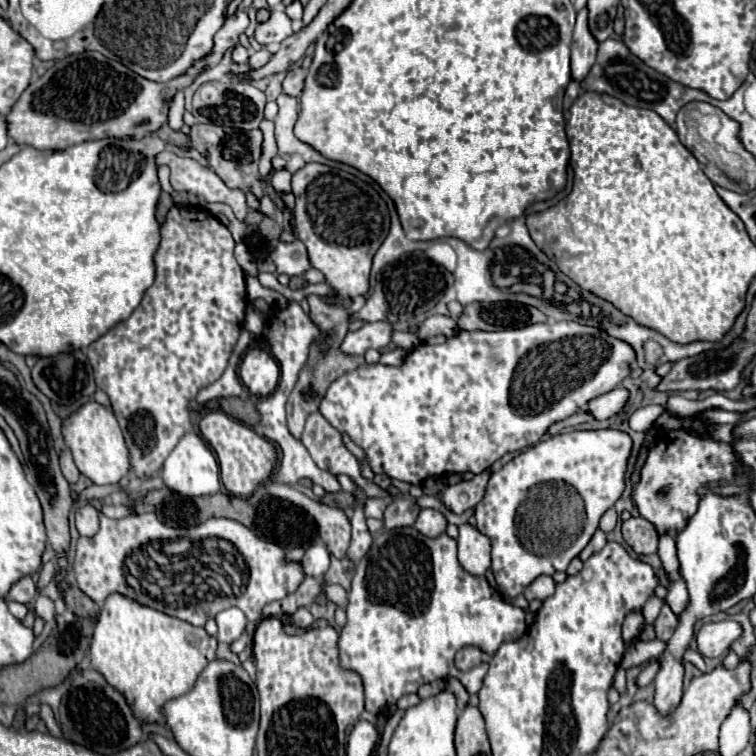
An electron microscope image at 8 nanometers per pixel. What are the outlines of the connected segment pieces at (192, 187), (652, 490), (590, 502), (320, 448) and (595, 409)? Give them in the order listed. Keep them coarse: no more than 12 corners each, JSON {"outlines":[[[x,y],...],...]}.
{"outlines":[[[160,153],[170,167],[174,191],[200,201],[228,203],[246,217],[244,191],[226,187],[210,167],[196,159]],[[666,431],[632,501],[676,537],[700,487],[750,469],[710,431]],[[624,431],[552,435],[492,473],[476,529],[514,603],[624,491]],[[320,413],[300,441],[320,469],[366,481],[360,461]],[[628,389],[610,393],[588,401],[586,411],[604,421],[618,415],[628,403]]]}

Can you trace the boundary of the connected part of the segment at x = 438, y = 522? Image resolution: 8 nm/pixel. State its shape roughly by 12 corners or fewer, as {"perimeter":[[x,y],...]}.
{"perimeter":[[422,509],[414,527],[426,537],[446,531],[446,519],[434,509]]}

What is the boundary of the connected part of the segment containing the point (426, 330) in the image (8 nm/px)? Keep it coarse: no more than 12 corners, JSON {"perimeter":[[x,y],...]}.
{"perimeter":[[444,315],[428,317],[418,331],[424,341],[432,335],[458,335],[458,321]]}

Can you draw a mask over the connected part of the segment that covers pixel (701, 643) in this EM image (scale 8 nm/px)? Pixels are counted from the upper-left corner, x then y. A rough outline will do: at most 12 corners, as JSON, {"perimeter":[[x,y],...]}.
{"perimeter":[[738,621],[708,623],[698,631],[704,657],[720,657],[738,637]]}

